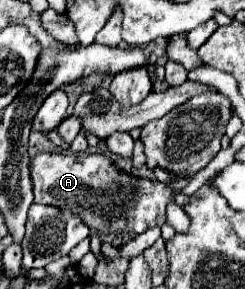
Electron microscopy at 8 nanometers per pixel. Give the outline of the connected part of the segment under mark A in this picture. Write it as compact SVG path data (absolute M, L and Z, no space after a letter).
M38 153L30 163L30 175L34 185L34 203L70 209L72 213L78 213L90 229L96 229L102 235L122 233L126 229L144 233L148 227L162 225L166 221L166 205L174 197L170 185L120 173L112 161L100 153Z

